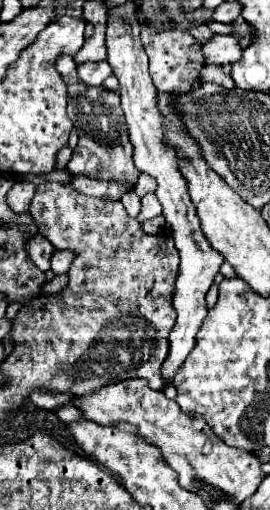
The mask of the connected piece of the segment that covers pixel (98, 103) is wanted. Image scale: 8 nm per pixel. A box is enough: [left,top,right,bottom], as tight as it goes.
[55,55,139,183]

